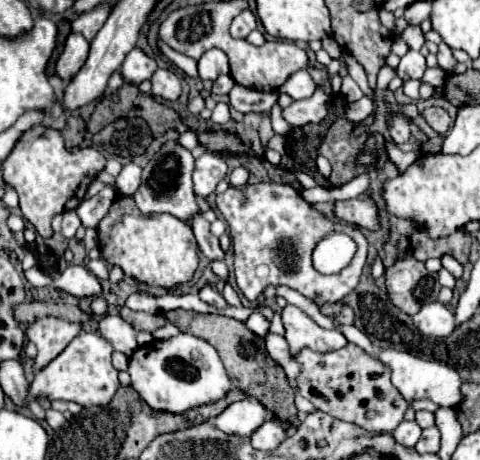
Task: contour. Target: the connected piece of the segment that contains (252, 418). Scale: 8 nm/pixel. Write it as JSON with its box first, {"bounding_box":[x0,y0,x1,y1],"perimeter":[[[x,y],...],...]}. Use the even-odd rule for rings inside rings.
{"bounding_box":[214,399,272,435],"perimeter":[[[242,399],[232,405],[228,405],[216,419],[214,425],[224,433],[234,435],[250,435],[254,429],[258,429],[266,417],[272,417],[272,413],[256,399]]]}

